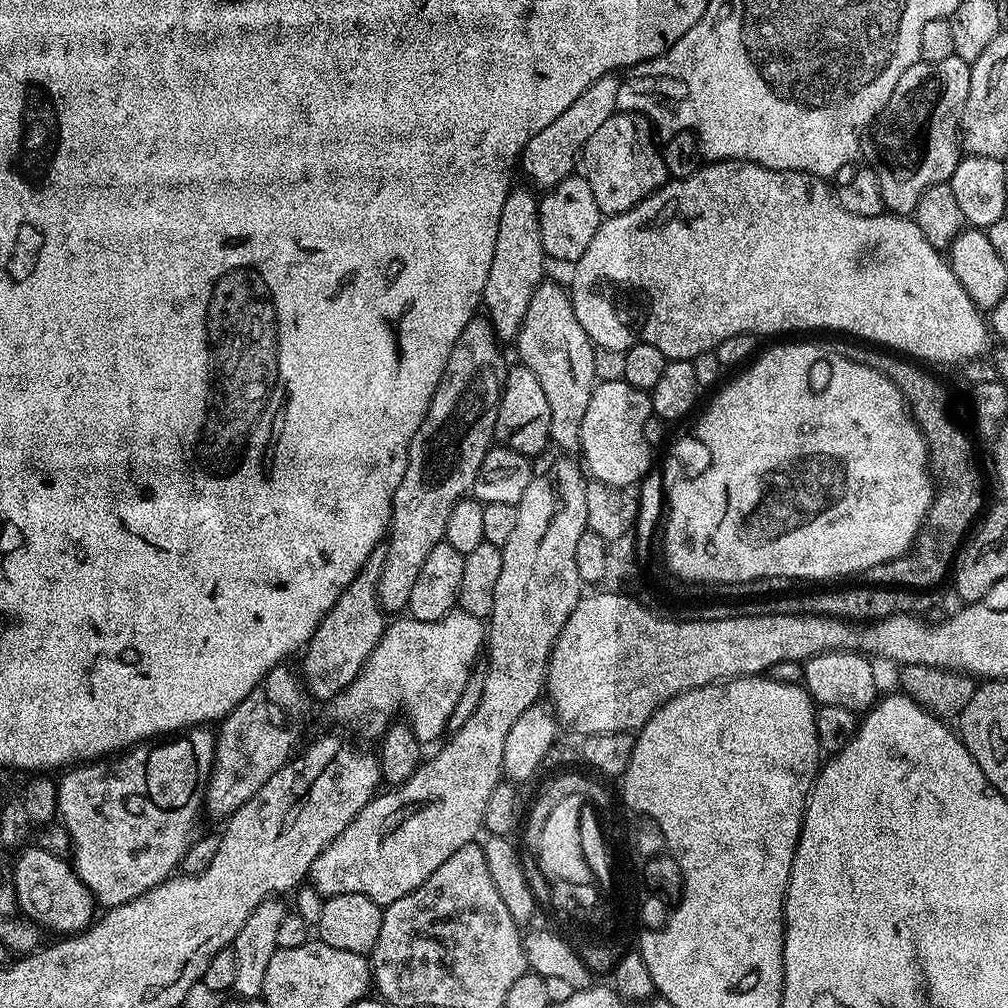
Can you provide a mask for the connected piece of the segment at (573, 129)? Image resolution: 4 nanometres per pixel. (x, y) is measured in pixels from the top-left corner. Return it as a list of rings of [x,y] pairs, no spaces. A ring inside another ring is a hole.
[[[615,75],[603,76],[598,78],[598,82],[590,82],[590,86],[582,90],[582,95],[574,102],[570,102],[570,107],[562,110],[562,114],[558,114],[558,118],[554,118],[554,122],[550,122],[550,126],[542,130],[542,134],[534,134],[534,138],[530,138],[530,142],[525,144],[522,153],[522,172],[524,168],[525,174],[533,180],[531,183],[537,189],[553,188],[577,171],[584,144],[590,142],[591,136],[598,131],[598,126],[602,126],[602,122],[606,122],[606,118],[610,118],[618,111],[616,99],[619,89],[620,80]]]

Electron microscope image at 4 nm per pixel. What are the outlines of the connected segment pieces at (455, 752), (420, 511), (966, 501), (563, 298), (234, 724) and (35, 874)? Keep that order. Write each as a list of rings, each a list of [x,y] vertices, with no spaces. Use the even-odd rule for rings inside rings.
[[[556,459],[548,476],[532,479],[530,486],[526,486],[526,494],[522,494],[520,499],[517,526],[510,542],[506,542],[502,549],[502,575],[498,578],[498,586],[494,586],[494,610],[486,621],[488,673],[478,710],[470,714],[465,725],[451,733],[452,738],[446,744],[439,745],[441,748],[429,760],[427,757],[414,770],[406,783],[373,796],[366,806],[362,806],[354,822],[350,822],[350,826],[346,826],[346,830],[342,830],[342,834],[338,834],[338,838],[334,838],[318,858],[314,858],[310,884],[321,897],[362,894],[381,906],[393,904],[398,902],[398,898],[406,898],[406,894],[418,890],[418,886],[422,886],[422,882],[426,882],[426,878],[430,878],[430,874],[434,874],[434,870],[438,870],[454,850],[462,850],[462,846],[473,843],[476,835],[481,835],[486,802],[490,802],[494,786],[501,784],[504,776],[502,754],[506,751],[506,734],[510,734],[522,710],[530,710],[530,706],[541,699],[546,688],[552,648],[562,626],[566,626],[566,618],[582,595],[574,550],[578,547],[578,537],[588,527],[586,476],[581,465],[572,460],[575,459]]]
[[[477,314],[470,322],[466,322],[466,330],[458,334],[458,342],[454,342],[454,350],[450,350],[446,370],[434,390],[426,418],[410,442],[406,474],[402,474],[402,482],[392,499],[392,523],[386,538],[382,574],[378,578],[378,598],[385,613],[400,614],[407,609],[414,582],[418,582],[418,573],[426,563],[426,557],[430,555],[430,550],[434,550],[434,546],[444,540],[446,518],[450,518],[450,510],[454,510],[456,503],[471,493],[474,478],[478,478],[478,466],[482,466],[482,458],[486,458],[488,449],[493,447],[500,395],[504,393],[504,379],[508,377],[509,369],[509,365],[504,364],[499,347],[501,345],[494,330],[483,315]]]
[[[860,347],[864,348],[847,349],[847,356],[859,364],[877,368],[892,379],[894,386],[898,386],[912,418],[924,434],[924,441],[928,444],[930,472],[935,483],[939,485],[932,503],[930,523],[921,528],[915,544],[903,556],[871,568],[866,574],[866,580],[869,585],[881,588],[932,590],[935,589],[935,584],[943,582],[947,572],[949,575],[953,571],[962,541],[969,535],[970,529],[977,523],[985,507],[984,480],[980,477],[979,466],[976,465],[976,452],[972,449],[971,438],[952,421],[952,412],[948,409],[947,390],[930,373],[923,372],[920,369],[923,367],[917,366],[911,359],[889,354],[879,347]]]
[[[545,282],[534,290],[534,298],[530,298],[530,306],[526,306],[526,318],[522,318],[514,347],[520,355],[517,356],[519,363],[528,367],[534,378],[538,378],[542,394],[546,394],[546,402],[550,406],[551,443],[561,453],[579,453],[582,417],[586,415],[590,394],[598,383],[594,374],[596,348],[574,314],[572,297],[565,285],[563,288],[560,284]]]
[[[288,666],[271,668],[234,706],[229,716],[219,721],[216,737],[216,760],[212,763],[212,773],[204,789],[204,808],[212,816],[227,818],[235,812],[270,778],[283,764],[289,763],[290,757],[297,751],[296,743],[304,732],[306,720],[306,689],[304,681],[288,669]]]
[[[39,846],[31,847],[25,847],[19,853],[21,856],[17,858],[16,864],[14,860],[10,868],[19,911],[47,931],[49,928],[52,932],[64,932],[60,934],[83,932],[94,920],[94,901],[90,890],[86,890],[65,857],[50,854]]]

